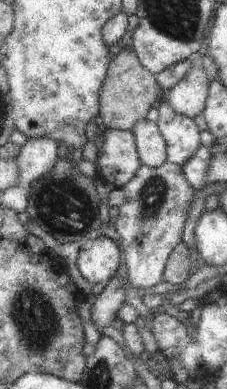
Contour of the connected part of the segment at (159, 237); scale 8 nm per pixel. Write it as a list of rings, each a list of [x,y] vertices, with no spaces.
[[[166,160],[157,168],[142,164],[136,175],[122,187],[126,201],[119,207],[113,225],[122,241],[122,271],[132,288],[147,288],[163,281],[168,258],[176,245],[182,243],[181,235],[188,211],[194,199],[193,187],[188,183],[181,166]]]

